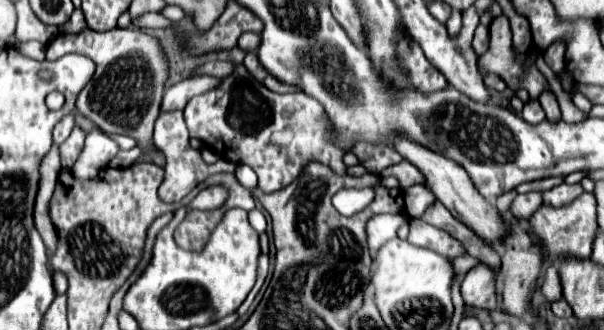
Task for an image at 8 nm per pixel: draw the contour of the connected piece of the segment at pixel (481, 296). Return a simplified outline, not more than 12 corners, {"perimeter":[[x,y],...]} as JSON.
{"perimeter":[[486,264],[462,280],[468,306],[498,308],[496,274]]}

